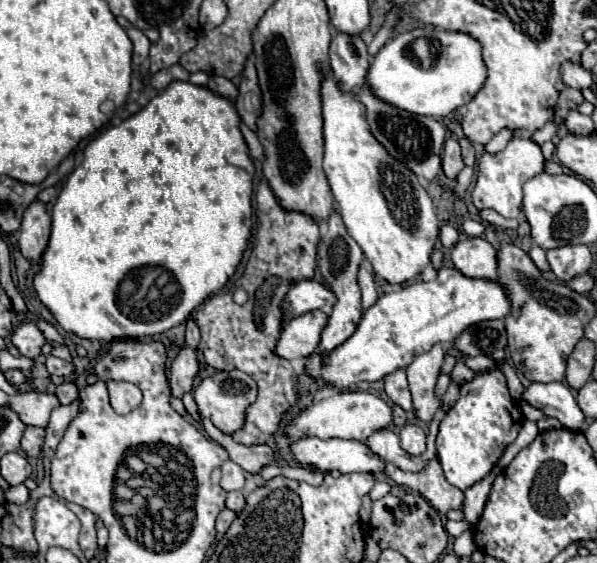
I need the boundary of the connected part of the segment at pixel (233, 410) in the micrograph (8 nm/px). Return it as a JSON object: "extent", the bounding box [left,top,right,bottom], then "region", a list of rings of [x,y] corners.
{"extent":[194,370,258,434],"region":[[[230,370],[230,372],[216,372],[216,374],[204,378],[198,384],[198,388],[194,390],[194,400],[198,404],[200,414],[210,418],[218,430],[228,434],[228,432],[242,428],[244,412],[256,400],[256,392],[258,392],[258,388],[248,374],[244,374],[240,370]]]}

